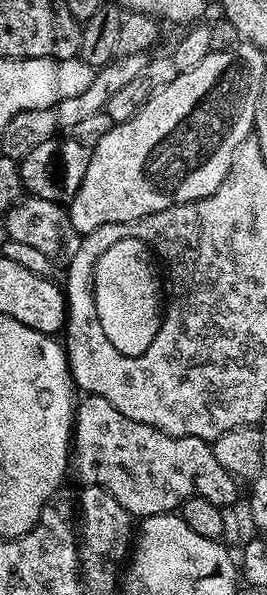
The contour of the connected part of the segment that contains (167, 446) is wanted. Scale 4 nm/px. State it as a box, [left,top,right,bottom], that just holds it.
[72,396,240,519]

